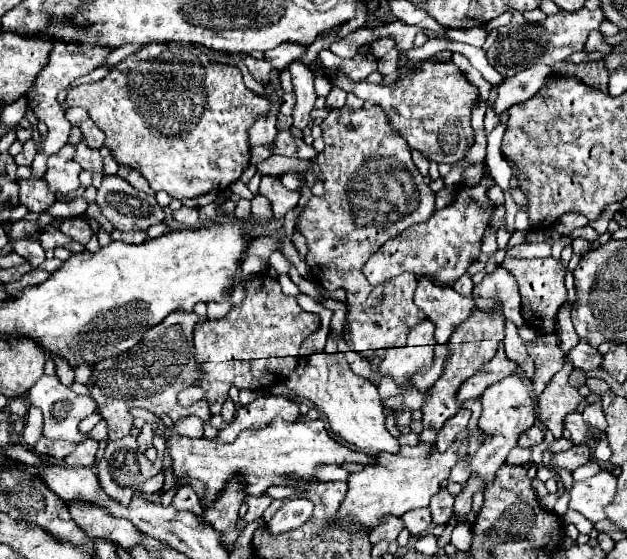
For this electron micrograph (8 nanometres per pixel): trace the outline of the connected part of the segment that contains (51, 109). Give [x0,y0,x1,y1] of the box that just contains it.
[27,43,113,179]

